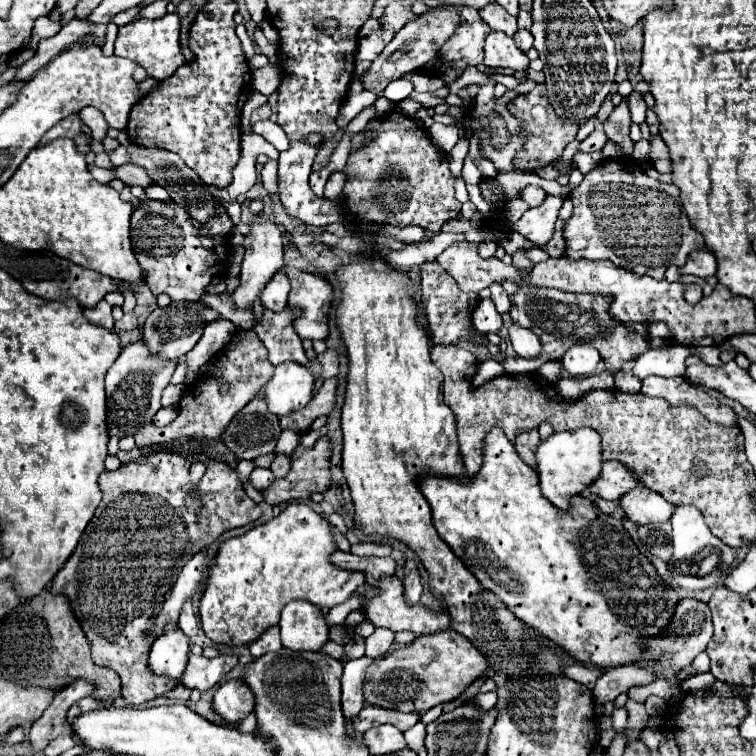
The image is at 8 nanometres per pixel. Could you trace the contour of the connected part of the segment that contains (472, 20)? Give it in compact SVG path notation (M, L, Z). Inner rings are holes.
M460 8L460 26L452 34L452 40L440 48L440 54L446 62L464 60L466 64L482 64L484 58L484 40L490 34L490 26L484 24L476 8Z

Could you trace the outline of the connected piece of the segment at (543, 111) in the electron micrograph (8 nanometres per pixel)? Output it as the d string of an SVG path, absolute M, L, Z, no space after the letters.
M536 84L534 90L530 90L524 96L516 96L508 104L508 112L520 122L520 126L522 126L522 138L524 138L522 150L514 156L514 170L516 172L534 174L536 168L544 168L544 164L556 162L562 156L562 150L566 148L566 144L570 144L576 138L578 126L574 122L570 122L570 120L562 122L554 114L554 108L548 102L546 86L544 84Z

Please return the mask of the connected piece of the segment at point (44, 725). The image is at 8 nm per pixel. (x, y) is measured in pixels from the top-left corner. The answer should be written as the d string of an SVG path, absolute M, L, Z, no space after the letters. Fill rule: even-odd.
M74 682L72 686L58 692L58 696L52 700L50 708L46 708L42 718L32 724L32 730L30 730L30 748L32 748L32 752L42 752L48 746L48 742L54 740L60 734L74 736L72 726L66 724L66 710L76 700L84 698L88 692L92 692L92 686L88 682Z

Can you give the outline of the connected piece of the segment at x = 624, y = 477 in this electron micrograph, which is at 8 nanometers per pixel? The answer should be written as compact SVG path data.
M604 462L602 476L590 486L590 492L604 500L620 500L626 492L638 486L636 476L620 462Z

